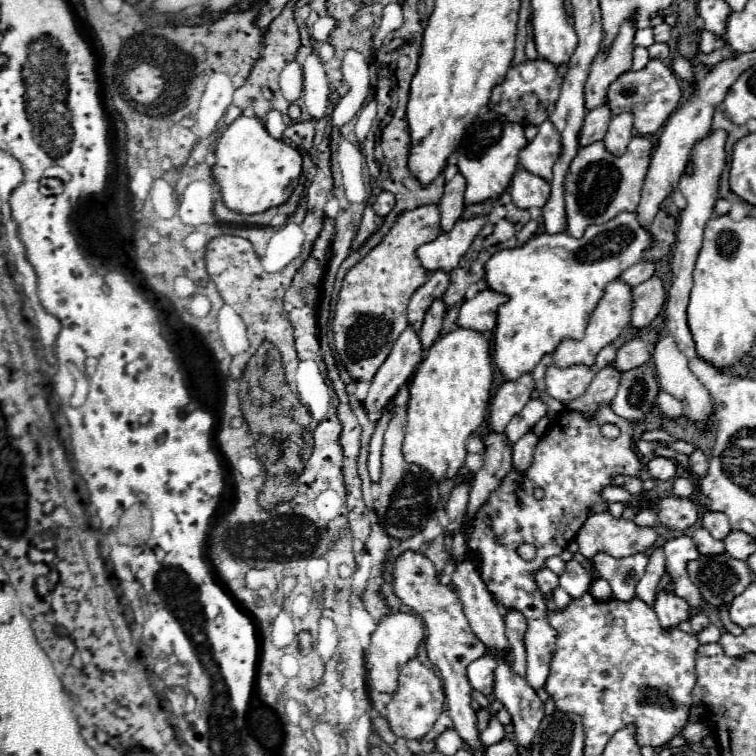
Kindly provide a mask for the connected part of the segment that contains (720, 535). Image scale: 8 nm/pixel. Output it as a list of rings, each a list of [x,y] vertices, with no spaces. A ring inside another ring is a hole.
[[[706,511],[702,515],[702,527],[708,529],[712,533],[712,537],[716,537],[716,539],[724,539],[730,533],[728,517],[724,513],[716,513],[716,511]]]

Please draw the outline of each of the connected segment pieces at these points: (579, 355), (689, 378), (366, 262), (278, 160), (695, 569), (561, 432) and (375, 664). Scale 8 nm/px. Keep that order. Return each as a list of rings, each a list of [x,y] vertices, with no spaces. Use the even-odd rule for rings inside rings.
[[[612,281],[606,287],[606,291],[602,293],[598,305],[594,307],[594,311],[588,319],[584,337],[574,343],[562,343],[562,347],[558,347],[558,351],[552,357],[552,363],[560,369],[574,367],[574,365],[582,365],[582,367],[592,369],[596,365],[596,355],[600,353],[600,349],[610,345],[622,333],[622,329],[628,325],[628,321],[630,321],[630,285],[626,285],[622,281]]]
[[[666,329],[660,331],[660,337],[658,337],[658,341],[656,341],[654,347],[652,347],[652,357],[650,357],[648,363],[656,369],[656,381],[658,381],[660,391],[670,393],[670,395],[674,395],[676,399],[680,399],[680,401],[684,403],[684,417],[686,417],[686,419],[704,425],[704,423],[708,421],[710,413],[712,413],[712,403],[710,403],[708,391],[706,391],[706,387],[698,381],[698,377],[690,371],[686,355],[678,349],[676,341],[672,339],[670,333],[666,333]]]
[[[436,205],[404,211],[394,221],[388,235],[342,279],[334,319],[330,323],[338,361],[354,381],[372,381],[378,367],[386,361],[392,345],[408,327],[406,303],[426,281],[426,271],[418,263],[416,249],[440,235],[440,215]]]
[[[246,115],[236,117],[222,131],[220,139],[216,141],[214,155],[216,155],[216,163],[212,167],[212,177],[220,187],[222,201],[226,203],[226,207],[230,207],[230,209],[234,209],[238,213],[244,213],[244,215],[262,213],[262,211],[266,211],[270,207],[276,207],[276,205],[284,203],[292,195],[292,191],[294,191],[294,187],[298,183],[298,177],[302,173],[302,155],[294,147],[270,137],[270,133],[264,129],[264,125],[260,123],[258,117],[246,117]]]
[[[728,553],[700,555],[688,563],[688,577],[698,587],[702,599],[716,609],[730,603],[754,579],[748,565]]]
[[[602,407],[602,411],[598,411],[598,419],[592,421],[588,421],[584,415],[578,415],[578,411],[564,411],[560,415],[560,425],[552,423],[546,435],[540,439],[534,451],[534,465],[526,473],[524,491],[516,489],[516,475],[510,471],[482,507],[482,511],[478,511],[472,539],[466,539],[464,531],[460,531],[450,541],[450,549],[456,561],[462,561],[466,551],[478,551],[482,555],[482,579],[486,579],[488,591],[500,599],[504,607],[514,607],[526,617],[526,681],[534,691],[546,683],[546,675],[550,671],[550,651],[554,651],[556,639],[554,629],[550,623],[546,623],[548,607],[544,595],[534,583],[534,571],[544,567],[544,559],[560,555],[566,549],[568,541],[576,537],[578,529],[590,513],[604,511],[600,491],[604,485],[612,483],[612,475],[626,473],[636,477],[640,469],[640,459],[634,453],[632,427],[628,421],[614,415],[610,407]],[[604,423],[616,425],[620,435],[614,439],[604,437],[600,431]],[[534,489],[542,489],[544,497],[536,499],[532,495]],[[486,519],[490,519],[490,523],[486,523]],[[522,543],[536,547],[536,557],[532,561],[524,561],[516,553]]]
[[[394,613],[394,615],[386,615],[380,619],[376,631],[372,633],[370,639],[370,647],[364,653],[364,661],[366,661],[366,681],[370,685],[370,689],[374,691],[382,691],[382,693],[394,693],[398,687],[398,671],[402,669],[402,665],[416,657],[416,647],[422,641],[422,621],[412,615],[412,613]]]

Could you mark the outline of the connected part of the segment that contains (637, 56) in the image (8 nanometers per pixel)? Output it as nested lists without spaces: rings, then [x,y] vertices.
[[[634,47],[634,53],[632,53],[632,69],[638,71],[638,69],[642,69],[648,61],[650,61],[648,51],[646,51],[644,47]]]

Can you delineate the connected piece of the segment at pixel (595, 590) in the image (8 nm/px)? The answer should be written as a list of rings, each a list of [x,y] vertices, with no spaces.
[[[598,579],[590,585],[590,593],[596,597],[596,599],[608,599],[612,595],[612,589],[610,585],[606,583],[606,579]]]

